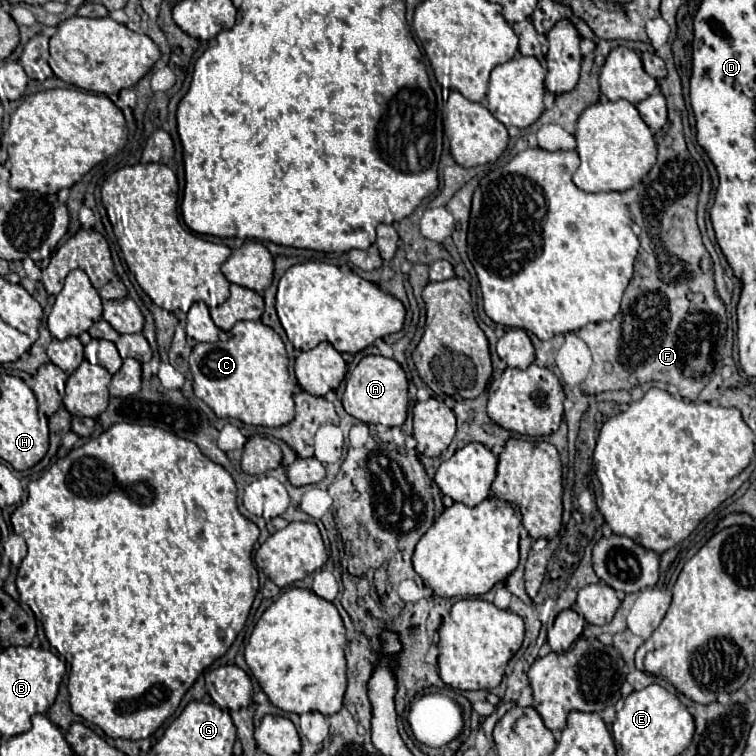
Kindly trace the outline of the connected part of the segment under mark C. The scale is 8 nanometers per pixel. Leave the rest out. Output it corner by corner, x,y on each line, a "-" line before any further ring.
247,320
237,322
231,330
227,330
227,332
221,330
217,342
213,342
213,344
197,344
197,346
193,348
193,352
191,352
191,356
189,356
189,366
191,366
191,374
193,374
195,396
201,398
219,418
237,418
237,420
241,420
241,422
245,422
245,424
253,424
253,426
285,426
285,424
289,424
289,422
293,420
293,416
295,416
295,406
293,406
293,388
295,388
295,386
291,384
289,370
287,370
285,344
283,344
281,336
279,336
273,328
265,326
265,324
259,322
259,320
255,320
255,322
247,322

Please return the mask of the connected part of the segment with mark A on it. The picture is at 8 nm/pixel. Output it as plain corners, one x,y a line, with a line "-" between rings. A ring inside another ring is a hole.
365,356
347,373
345,382
343,406
353,418
365,424
383,426
401,426
405,422
409,408
409,381
399,362
385,356

